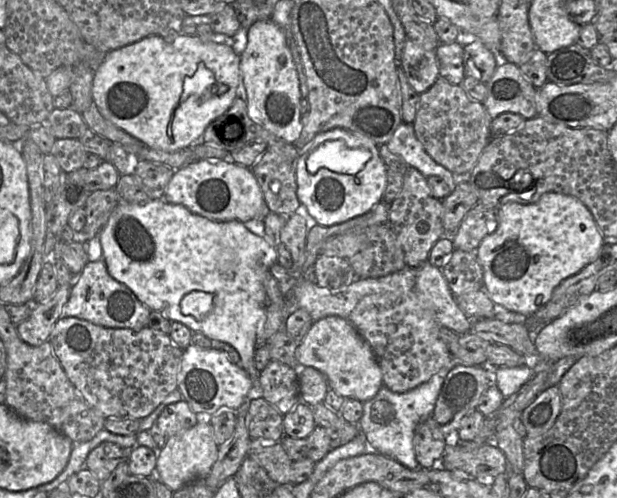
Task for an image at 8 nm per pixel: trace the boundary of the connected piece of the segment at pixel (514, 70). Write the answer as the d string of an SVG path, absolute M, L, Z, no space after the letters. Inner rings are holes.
M500 62L485 84L487 95L482 104L492 119L505 112L519 114L525 120L537 116L537 89L523 75L519 66Z

